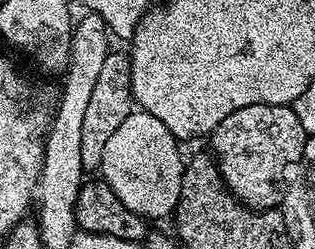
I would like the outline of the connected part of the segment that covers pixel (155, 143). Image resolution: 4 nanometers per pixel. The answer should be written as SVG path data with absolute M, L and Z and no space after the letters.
M141 109L131 110L128 117L112 133L110 140L104 144L104 157L100 168L101 178L132 209L132 213L142 216L147 221L173 216L178 205L184 158L179 140L152 113Z

